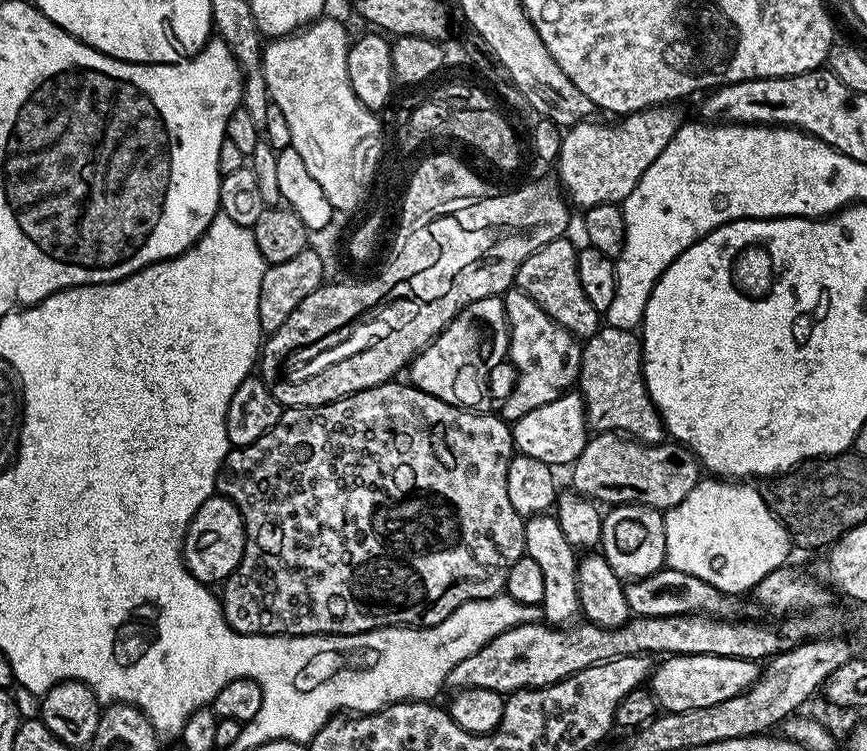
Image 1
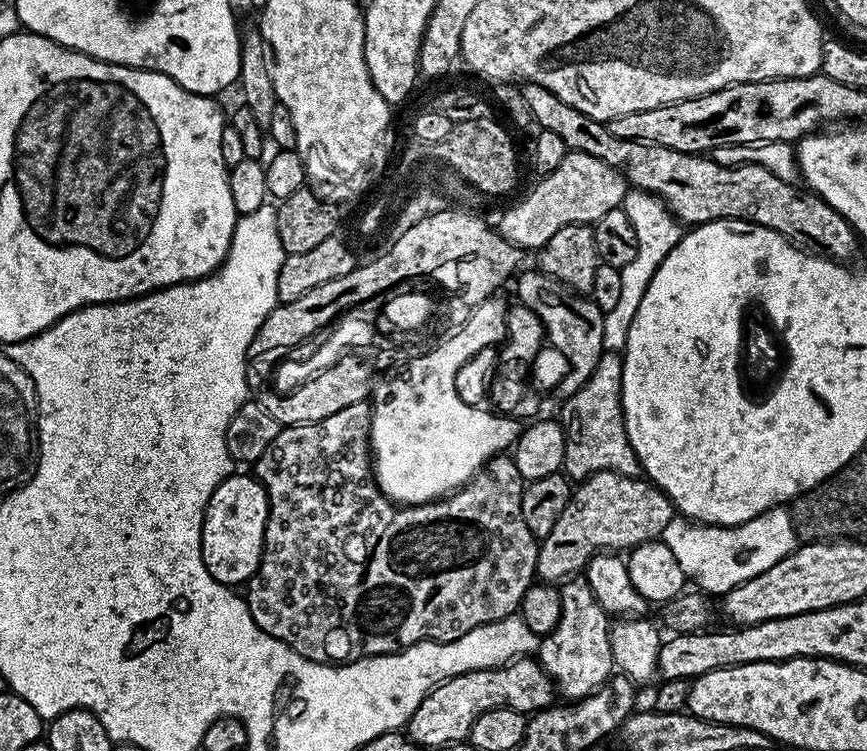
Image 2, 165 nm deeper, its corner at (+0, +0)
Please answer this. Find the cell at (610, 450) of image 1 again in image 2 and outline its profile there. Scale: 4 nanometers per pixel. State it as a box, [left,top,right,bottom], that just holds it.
[536,472,672,582]

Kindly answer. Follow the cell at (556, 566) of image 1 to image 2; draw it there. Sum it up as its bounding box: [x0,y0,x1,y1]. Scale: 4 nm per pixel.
[538,578,614,701]

